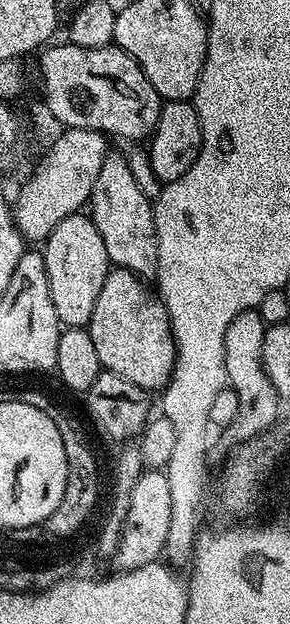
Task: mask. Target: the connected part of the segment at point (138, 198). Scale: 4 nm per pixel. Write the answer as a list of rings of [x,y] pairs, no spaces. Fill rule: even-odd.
[[[116,151],[110,152],[103,167],[99,167],[99,179],[95,179],[91,209],[92,205],[91,220],[99,235],[103,235],[103,247],[107,247],[110,266],[131,271],[142,279],[156,278],[159,247],[153,201],[141,190],[128,159],[120,157]]]

